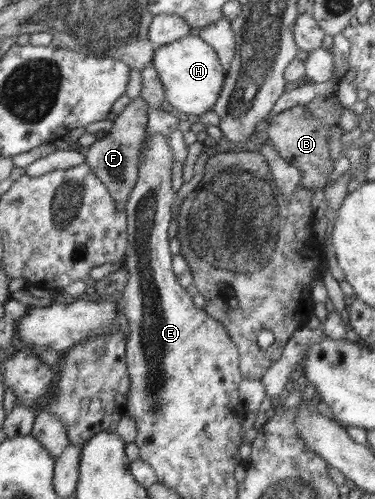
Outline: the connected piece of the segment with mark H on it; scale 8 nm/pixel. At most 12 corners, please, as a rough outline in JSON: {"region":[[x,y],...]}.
{"region":[[199,36],[156,47],[165,100],[214,109],[226,71]]}

